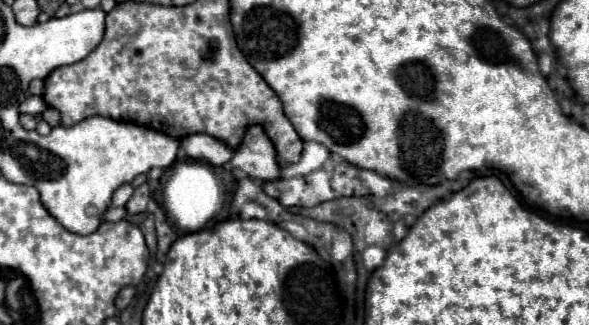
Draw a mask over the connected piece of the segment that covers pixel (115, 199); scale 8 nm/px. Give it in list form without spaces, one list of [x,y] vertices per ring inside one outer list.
[[[130,183],[120,185],[120,187],[114,191],[114,195],[112,195],[112,207],[124,207],[130,197],[132,197],[132,185],[130,185]]]

